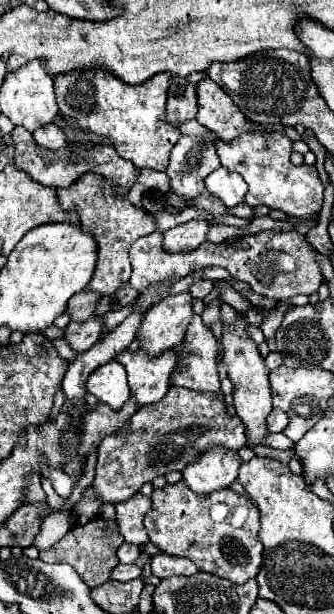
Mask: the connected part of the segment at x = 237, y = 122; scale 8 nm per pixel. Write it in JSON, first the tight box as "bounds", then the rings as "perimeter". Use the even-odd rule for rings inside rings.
{"bounds":[196,79,266,141],"perimeter":[[[202,79],[196,87],[198,93],[198,123],[202,123],[206,129],[214,131],[222,141],[230,141],[234,137],[238,137],[242,131],[258,131],[258,133],[266,133],[262,131],[258,125],[250,123],[242,111],[238,111],[238,107],[234,107],[234,103],[230,103],[230,97],[212,81],[212,79]]]}

